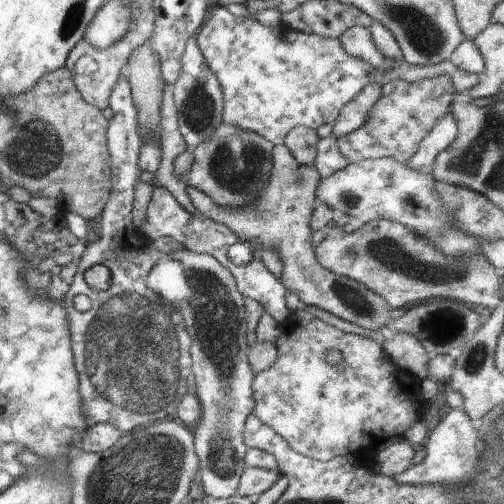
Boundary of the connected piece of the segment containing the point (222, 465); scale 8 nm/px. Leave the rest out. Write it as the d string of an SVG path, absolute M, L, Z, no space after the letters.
M184 248L162 256L150 269L145 283L150 290L163 298L163 302L170 303L172 309L183 316L187 333L191 338L191 369L195 378L196 394L202 407L201 419L194 426L196 431L193 432L193 441L199 458L198 472L203 492L215 499L231 497L236 494L240 477L246 468L244 457L248 448L243 434L246 419L255 407L252 388L255 372L247 359L250 346L247 344L245 297L238 290L232 273L212 255L190 252Z

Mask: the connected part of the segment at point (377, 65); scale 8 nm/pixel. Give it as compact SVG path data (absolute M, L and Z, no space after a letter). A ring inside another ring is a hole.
M354 25L346 29L339 37L341 45L347 53L358 57L374 69L388 69L393 64L384 58L384 55L373 43L368 27Z

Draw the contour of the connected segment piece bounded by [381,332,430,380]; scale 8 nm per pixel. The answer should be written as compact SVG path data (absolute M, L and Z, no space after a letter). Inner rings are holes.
M397 332L391 340L387 338L381 347L402 370L420 380L427 377L430 354L412 333Z

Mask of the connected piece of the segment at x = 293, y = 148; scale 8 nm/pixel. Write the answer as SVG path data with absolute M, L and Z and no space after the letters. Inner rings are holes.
M295 126L284 137L283 145L300 165L313 164L317 155L320 136L317 129L308 126Z

